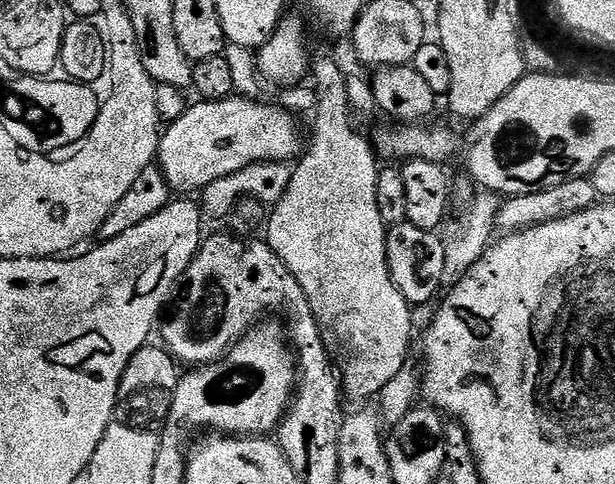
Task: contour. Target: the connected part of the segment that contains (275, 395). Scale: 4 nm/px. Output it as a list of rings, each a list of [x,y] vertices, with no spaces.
[[[264,321],[259,325],[249,329],[242,338],[235,340],[232,350],[228,352],[225,358],[220,359],[217,363],[205,363],[197,366],[189,373],[181,374],[180,383],[176,386],[176,392],[172,394],[172,408],[168,410],[167,430],[172,431],[208,431],[204,433],[223,433],[228,437],[264,437],[269,433],[275,432],[279,428],[284,415],[294,398],[294,388],[298,382],[298,368],[293,352],[290,350],[289,340],[286,338],[286,331],[283,326],[272,323],[276,321]]]

